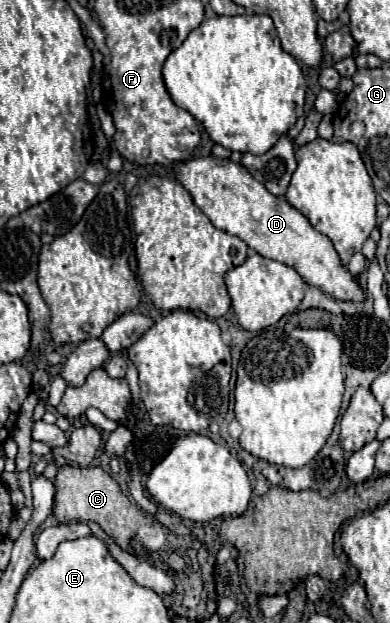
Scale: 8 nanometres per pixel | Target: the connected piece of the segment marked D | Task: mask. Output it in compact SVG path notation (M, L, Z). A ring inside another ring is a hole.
M208 155L178 163L174 173L184 189L192 193L194 203L206 213L216 229L240 237L262 257L294 267L308 285L322 289L336 301L366 301L366 293L362 291L360 281L340 261L332 241L316 231L310 221L286 199L268 193L266 187L252 179L252 175L240 163Z

